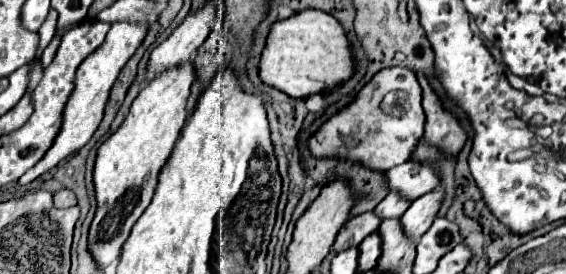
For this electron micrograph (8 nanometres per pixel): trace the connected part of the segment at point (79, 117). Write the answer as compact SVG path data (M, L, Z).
M114 22L110 26L110 32L108 32L104 44L94 52L94 56L86 58L78 68L76 88L74 88L74 92L72 92L72 96L64 108L64 122L62 122L60 134L56 136L52 148L46 152L46 156L34 168L30 168L26 174L22 174L22 178L18 180L20 186L26 186L26 184L34 182L38 176L42 176L44 172L52 170L62 160L66 160L70 154L78 152L92 138L92 134L98 130L98 126L102 122L110 90L112 90L120 70L126 66L126 62L132 58L136 48L142 44L146 32L148 32L146 22Z

